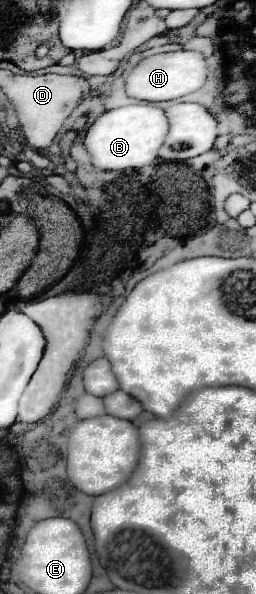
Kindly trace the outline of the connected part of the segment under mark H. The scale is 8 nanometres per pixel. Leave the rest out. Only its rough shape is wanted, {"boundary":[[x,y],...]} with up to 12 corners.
{"boundary":[[161,53],[127,77],[127,95],[171,101],[199,91],[203,53]]}

